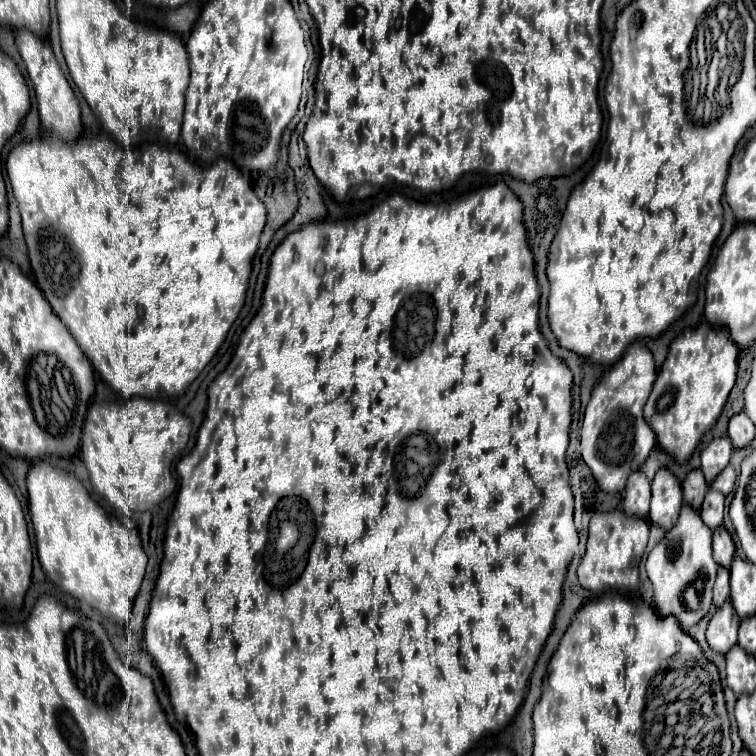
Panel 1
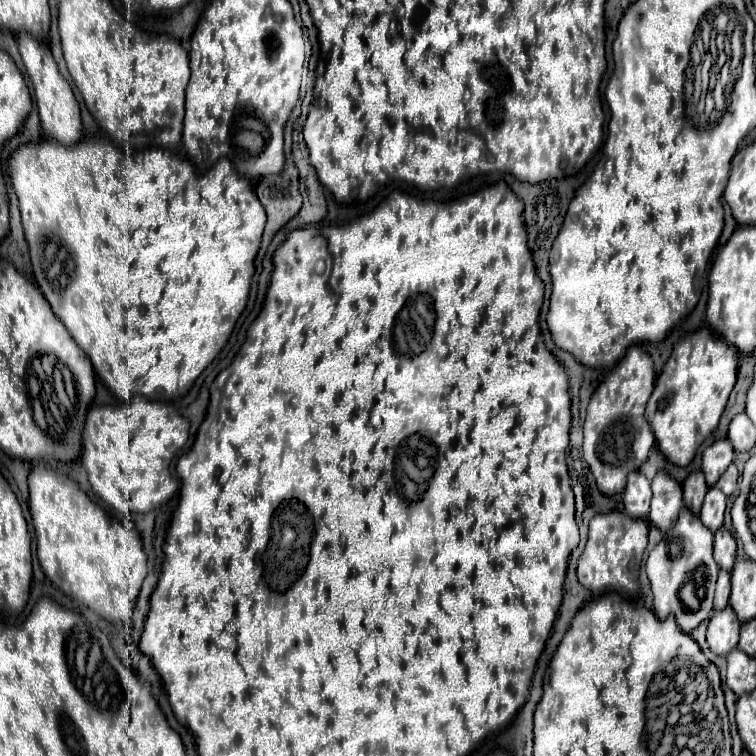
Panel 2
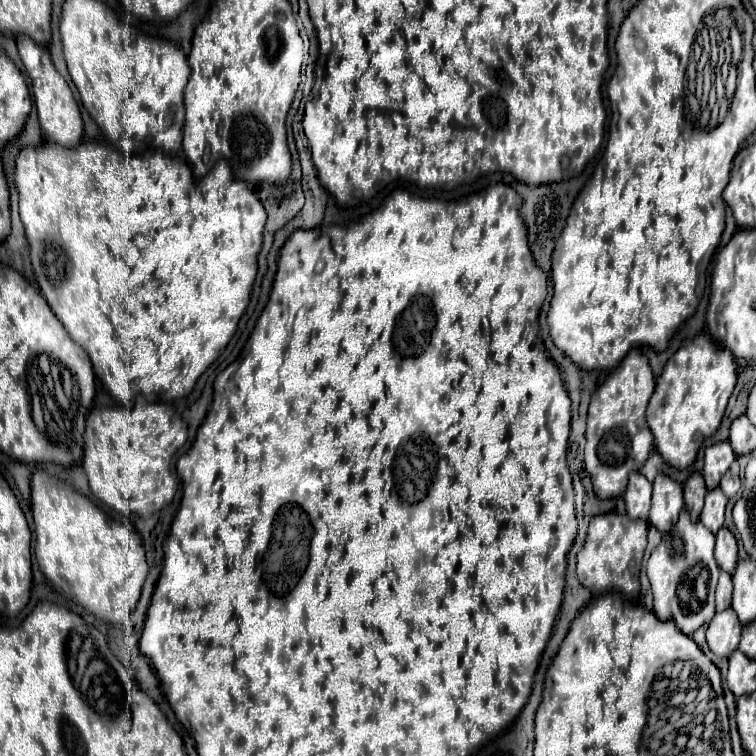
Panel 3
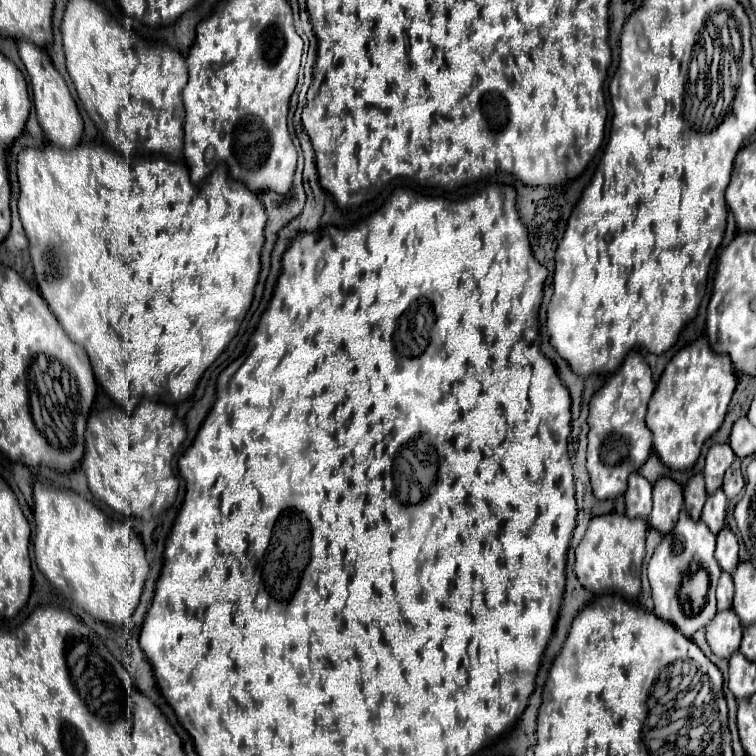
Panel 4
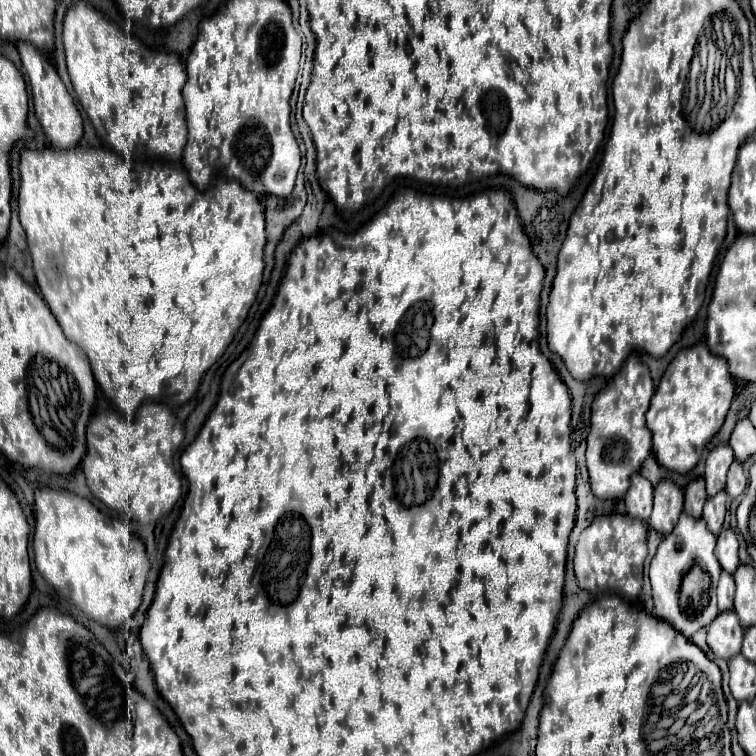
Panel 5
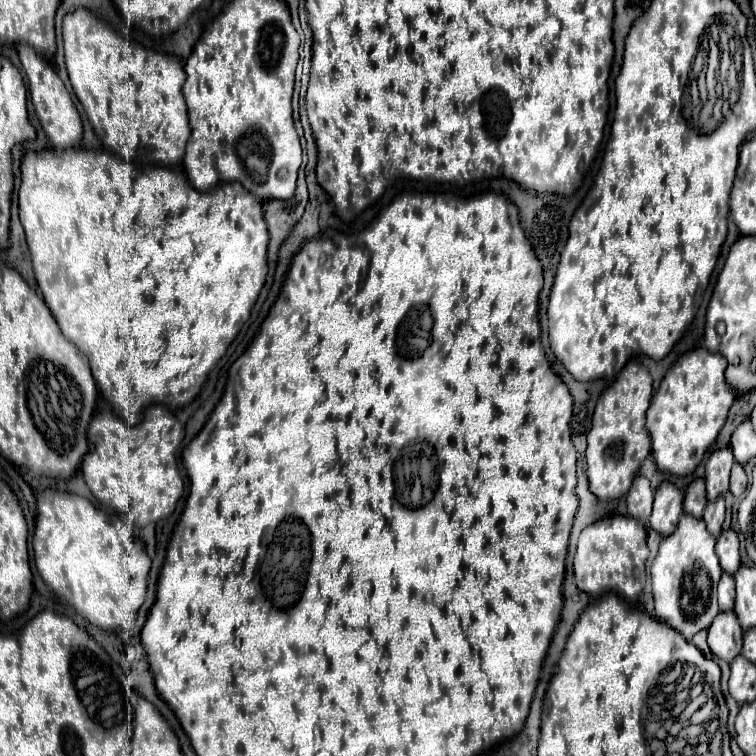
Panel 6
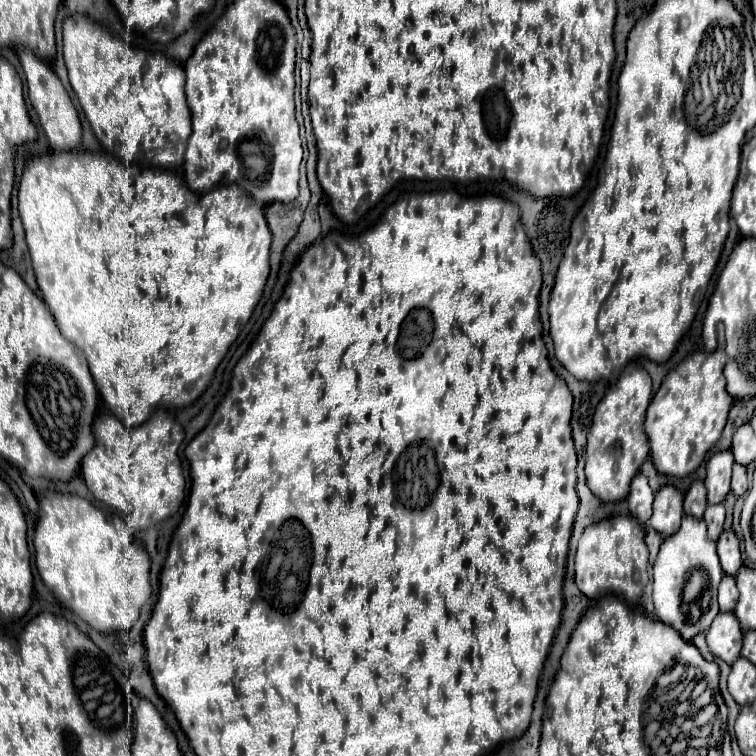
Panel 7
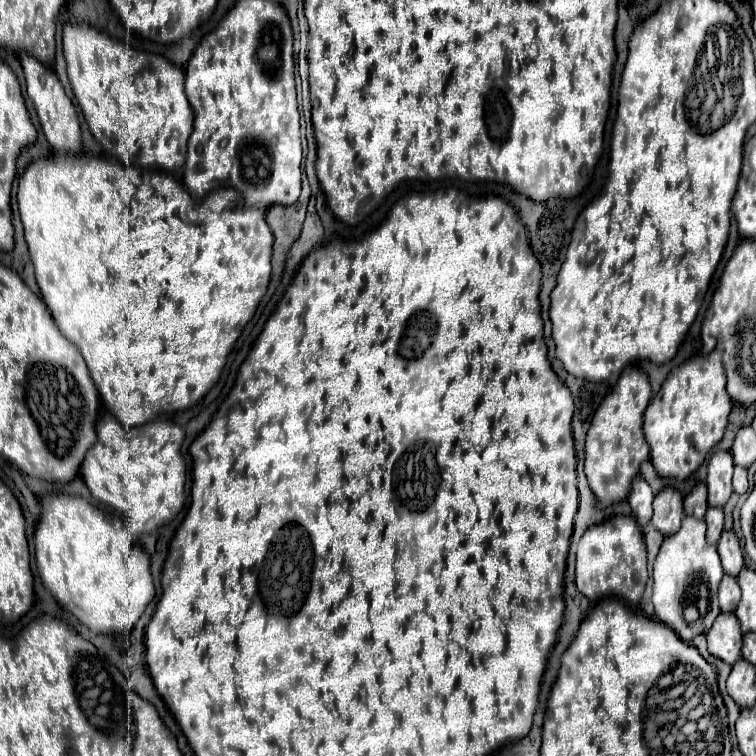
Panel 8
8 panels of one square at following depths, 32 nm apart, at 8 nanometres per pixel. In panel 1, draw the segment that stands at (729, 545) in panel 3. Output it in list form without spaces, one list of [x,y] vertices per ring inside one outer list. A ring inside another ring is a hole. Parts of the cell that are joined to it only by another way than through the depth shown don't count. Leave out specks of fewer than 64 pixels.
[[[720,526],[720,528],[714,530],[712,548],[714,548],[714,560],[716,560],[720,566],[730,568],[730,562],[732,562],[732,558],[734,558],[734,542],[732,542],[730,532],[728,532],[724,526]]]

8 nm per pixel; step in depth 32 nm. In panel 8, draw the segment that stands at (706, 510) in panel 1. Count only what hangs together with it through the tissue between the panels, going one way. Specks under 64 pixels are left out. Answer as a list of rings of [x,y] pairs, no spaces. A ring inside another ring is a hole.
[[[716,506],[708,508],[704,520],[708,524],[708,534],[706,534],[708,542],[716,544],[718,538],[720,538],[720,534],[722,534],[722,526],[724,526],[724,508],[716,508]]]

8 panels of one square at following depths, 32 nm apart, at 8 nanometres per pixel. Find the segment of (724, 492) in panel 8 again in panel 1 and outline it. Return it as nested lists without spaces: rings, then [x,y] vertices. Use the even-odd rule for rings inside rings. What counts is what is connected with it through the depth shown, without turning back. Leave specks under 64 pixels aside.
[[[722,436],[722,438],[712,438],[712,442],[702,450],[702,454],[700,454],[702,472],[708,482],[712,482],[716,478],[716,474],[728,466],[732,448],[734,446],[728,440],[728,436]]]

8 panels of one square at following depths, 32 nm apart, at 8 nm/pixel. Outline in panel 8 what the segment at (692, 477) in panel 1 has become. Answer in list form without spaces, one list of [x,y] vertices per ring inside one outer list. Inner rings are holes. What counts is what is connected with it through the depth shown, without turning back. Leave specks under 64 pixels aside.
[[[698,482],[690,490],[690,494],[684,498],[684,512],[688,516],[694,516],[694,518],[704,518],[706,508],[708,508],[708,504],[706,504],[706,486],[702,482]]]

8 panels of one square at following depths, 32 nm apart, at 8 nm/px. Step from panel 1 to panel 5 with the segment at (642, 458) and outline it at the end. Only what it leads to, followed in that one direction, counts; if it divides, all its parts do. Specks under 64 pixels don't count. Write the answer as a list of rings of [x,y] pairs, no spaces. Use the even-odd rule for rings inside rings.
[[[628,356],[624,368],[602,388],[592,402],[590,432],[588,432],[588,474],[590,486],[596,498],[614,500],[622,498],[630,484],[630,474],[638,472],[642,462],[652,452],[652,436],[646,428],[644,414],[654,394],[650,370],[640,362],[638,356]]]

